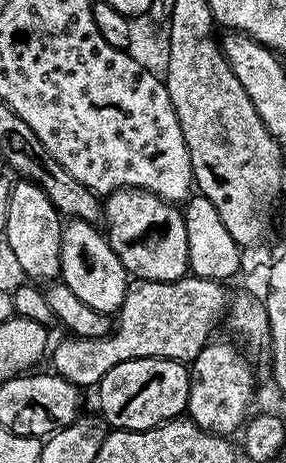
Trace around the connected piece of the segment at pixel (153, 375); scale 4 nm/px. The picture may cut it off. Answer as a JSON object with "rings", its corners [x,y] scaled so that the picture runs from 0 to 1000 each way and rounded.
{"rings":[[[577,771],[455,775],[385,793],[350,821],[346,898],[392,927],[510,931],[633,898],[657,881],[664,853],[661,790],[640,780],[598,780]]]}

